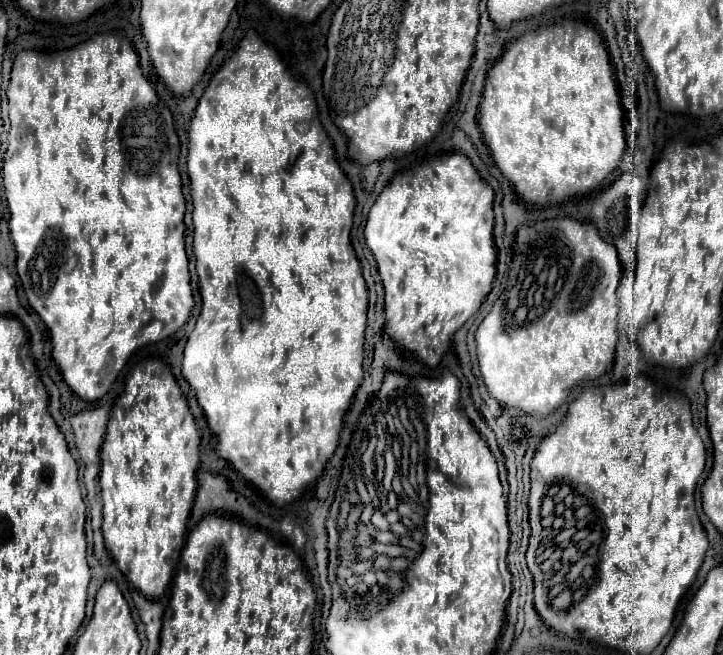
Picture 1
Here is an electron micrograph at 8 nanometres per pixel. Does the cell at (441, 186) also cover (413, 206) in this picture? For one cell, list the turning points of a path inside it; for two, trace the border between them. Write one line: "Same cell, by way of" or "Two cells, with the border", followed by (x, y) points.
Same cell, by way of (432, 197)

